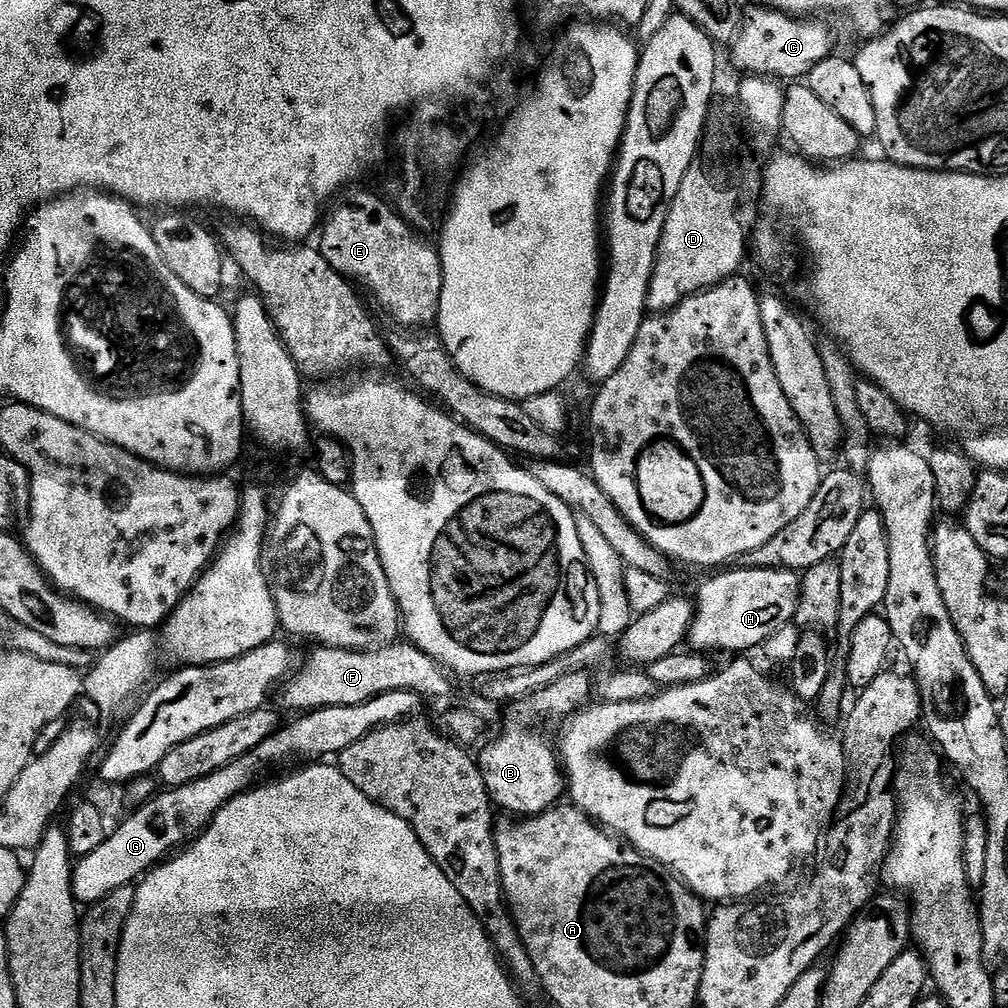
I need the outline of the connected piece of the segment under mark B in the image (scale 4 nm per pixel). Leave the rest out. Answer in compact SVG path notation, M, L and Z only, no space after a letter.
M587 671L568 672L556 682L544 687L543 690L535 692L526 700L519 700L507 707L506 722L502 738L492 741L477 757L477 765L483 774L484 785L487 786L488 796L491 797L495 807L510 811L514 816L531 818L547 812L549 808L555 807L560 796L563 797L566 782L563 778L562 768L555 747L544 738L540 728L544 722L550 720L567 719L575 715L582 707L587 705L587 698L592 694L592 678Z

